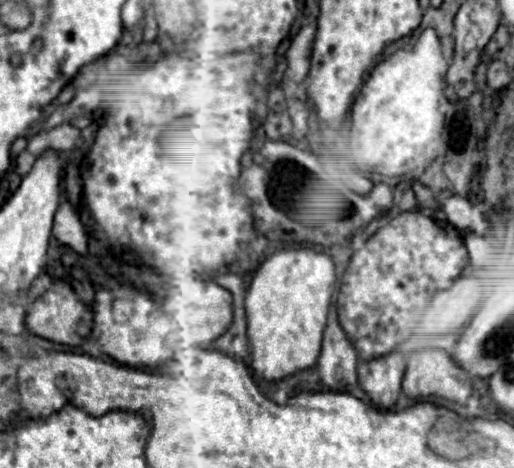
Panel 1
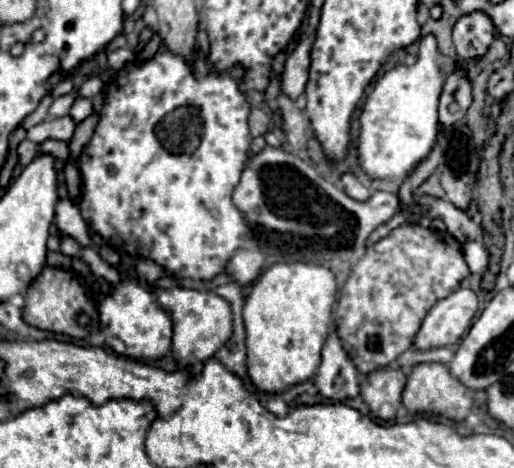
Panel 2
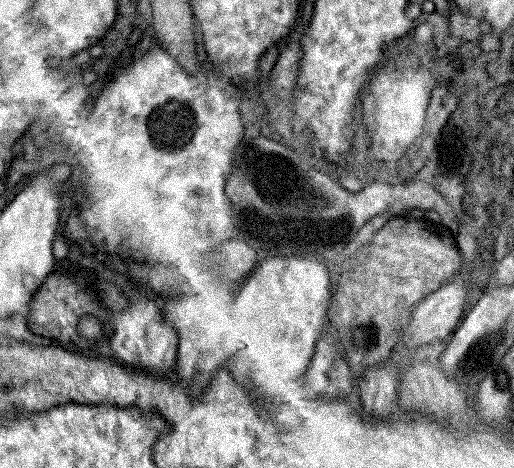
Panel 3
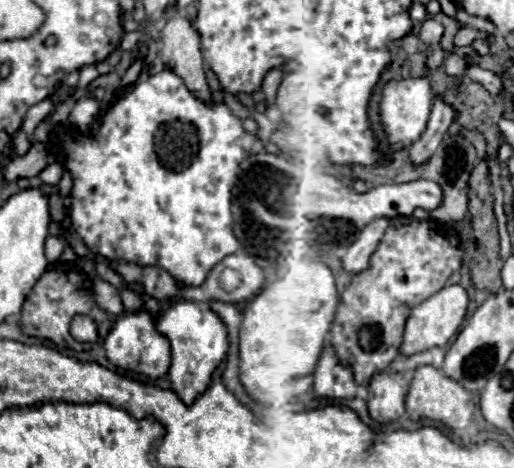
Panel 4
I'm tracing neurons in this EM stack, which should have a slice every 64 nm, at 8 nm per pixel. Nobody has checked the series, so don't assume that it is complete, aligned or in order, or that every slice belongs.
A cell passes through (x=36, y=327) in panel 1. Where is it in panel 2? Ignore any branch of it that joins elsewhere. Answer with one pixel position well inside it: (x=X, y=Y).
(x=57, y=299)

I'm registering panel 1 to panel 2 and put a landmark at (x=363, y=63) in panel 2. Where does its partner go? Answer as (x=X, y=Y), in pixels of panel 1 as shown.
(x=363, y=54)

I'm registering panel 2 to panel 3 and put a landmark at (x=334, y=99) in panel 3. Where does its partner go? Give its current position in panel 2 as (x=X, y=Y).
(x=340, y=107)

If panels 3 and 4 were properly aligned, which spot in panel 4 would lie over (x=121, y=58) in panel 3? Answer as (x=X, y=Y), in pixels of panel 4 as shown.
(x=127, y=75)

